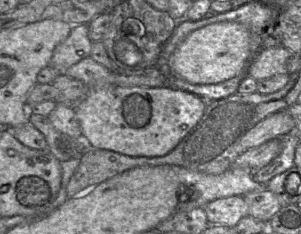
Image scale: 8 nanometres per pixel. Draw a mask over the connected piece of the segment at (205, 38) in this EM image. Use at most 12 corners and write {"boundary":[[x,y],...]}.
{"boundary":[[223,22],[192,32],[169,66],[199,85],[237,76],[250,32]]}

